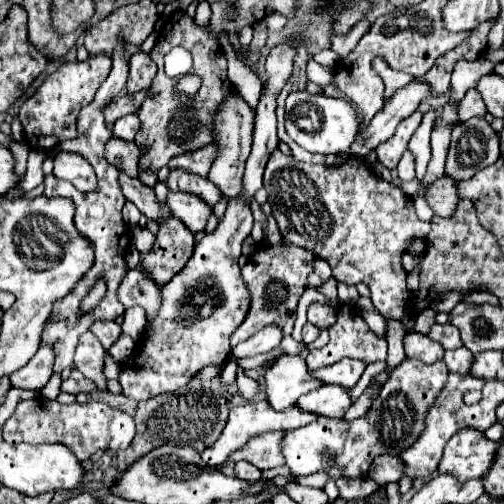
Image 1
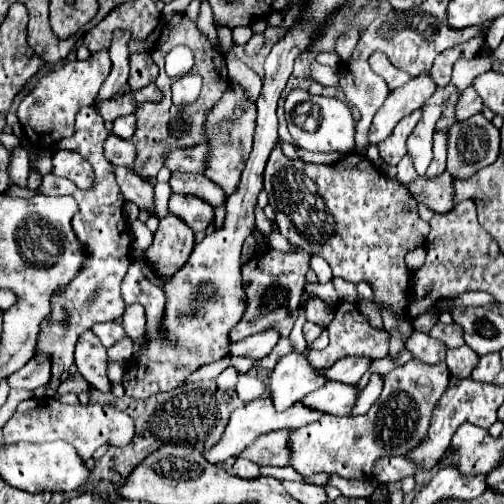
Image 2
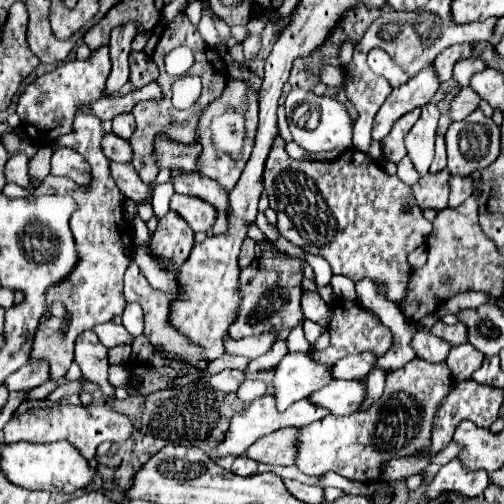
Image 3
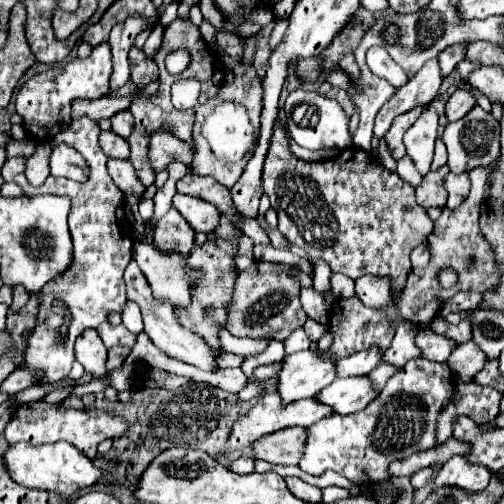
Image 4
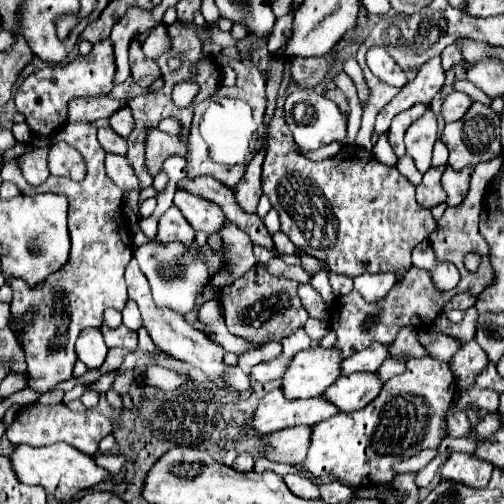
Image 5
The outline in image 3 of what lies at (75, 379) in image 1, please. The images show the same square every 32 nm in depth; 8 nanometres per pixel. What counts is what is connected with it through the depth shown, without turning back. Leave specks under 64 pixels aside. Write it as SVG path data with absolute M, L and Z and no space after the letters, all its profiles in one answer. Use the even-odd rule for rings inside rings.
M74 380L74 382L66 382L66 384L60 384L50 396L48 396L48 400L52 400L52 402L58 402L64 394L68 396L68 394L80 394L80 390L82 390L82 380Z

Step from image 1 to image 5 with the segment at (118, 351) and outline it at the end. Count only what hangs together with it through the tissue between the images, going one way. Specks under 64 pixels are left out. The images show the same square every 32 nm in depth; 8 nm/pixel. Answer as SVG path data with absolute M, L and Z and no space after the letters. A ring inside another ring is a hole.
M112 348L108 350L108 356L106 356L106 362L104 362L104 368L100 368L100 376L106 374L106 372L114 372L122 366L124 358L126 358L128 350L126 348Z

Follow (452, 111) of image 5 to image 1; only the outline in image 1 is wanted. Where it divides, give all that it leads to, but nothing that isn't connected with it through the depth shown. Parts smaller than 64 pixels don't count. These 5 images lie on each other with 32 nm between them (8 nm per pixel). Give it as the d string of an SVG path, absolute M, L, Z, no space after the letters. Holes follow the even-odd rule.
M468 90L468 94L464 96L464 100L458 106L458 118L464 120L464 122L474 118L474 116L476 118L484 118L486 112L488 112L486 104L484 104L484 100L482 100L478 90Z

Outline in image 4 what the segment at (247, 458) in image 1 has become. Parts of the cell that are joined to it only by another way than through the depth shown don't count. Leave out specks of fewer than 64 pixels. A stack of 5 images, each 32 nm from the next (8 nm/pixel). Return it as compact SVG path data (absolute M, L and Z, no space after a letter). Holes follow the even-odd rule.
M284 428L262 436L252 444L254 458L270 464L296 464L300 462L300 448L304 448L302 428Z

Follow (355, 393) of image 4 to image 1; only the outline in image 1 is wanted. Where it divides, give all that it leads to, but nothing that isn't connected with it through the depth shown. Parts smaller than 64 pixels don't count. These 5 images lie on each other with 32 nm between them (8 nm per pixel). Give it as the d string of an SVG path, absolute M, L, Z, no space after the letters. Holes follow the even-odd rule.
M320 386L296 400L296 406L304 412L326 416L326 418L342 418L344 412L350 408L350 396L344 388L336 386Z

